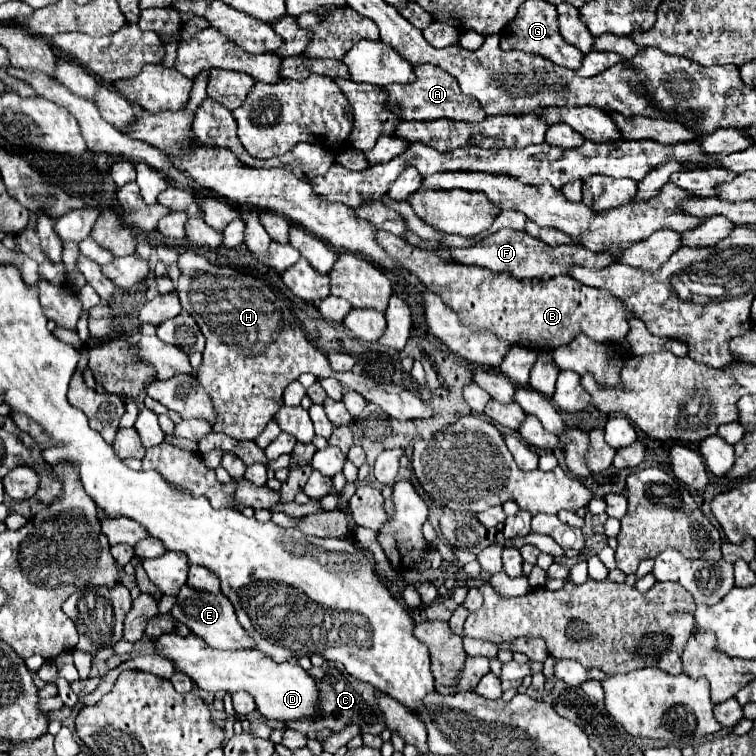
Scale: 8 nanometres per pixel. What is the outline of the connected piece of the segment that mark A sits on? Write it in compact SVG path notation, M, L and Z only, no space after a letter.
M416 64L414 66L416 80L412 84L394 84L388 90L388 108L400 120L464 120L464 122L480 122L486 118L480 102L462 94L456 78L452 78L446 70L440 70L434 64Z

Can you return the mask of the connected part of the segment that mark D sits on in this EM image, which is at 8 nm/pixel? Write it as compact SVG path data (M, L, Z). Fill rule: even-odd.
M164 634L154 640L158 654L170 658L180 672L186 672L202 690L208 692L248 692L254 702L258 702L258 710L266 720L320 720L322 706L320 706L320 686L316 678L312 678L304 668L292 666L290 662L276 664L274 660L266 658L258 650L216 650L206 646L206 642L194 634L178 636L178 634Z

